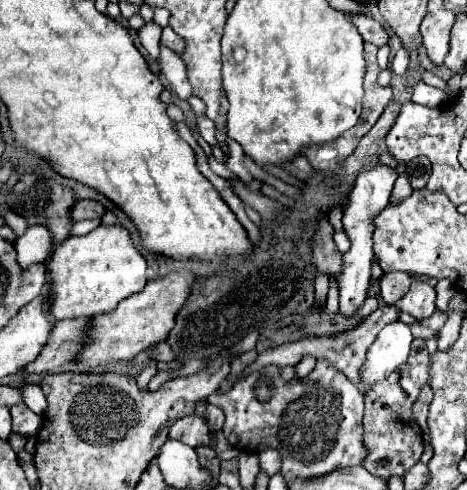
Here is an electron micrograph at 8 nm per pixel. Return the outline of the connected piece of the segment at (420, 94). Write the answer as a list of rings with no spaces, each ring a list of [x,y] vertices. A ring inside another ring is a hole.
[[[418,82],[414,88],[414,94],[412,94],[412,102],[428,106],[428,108],[440,108],[440,104],[446,102],[446,94],[434,86]]]

